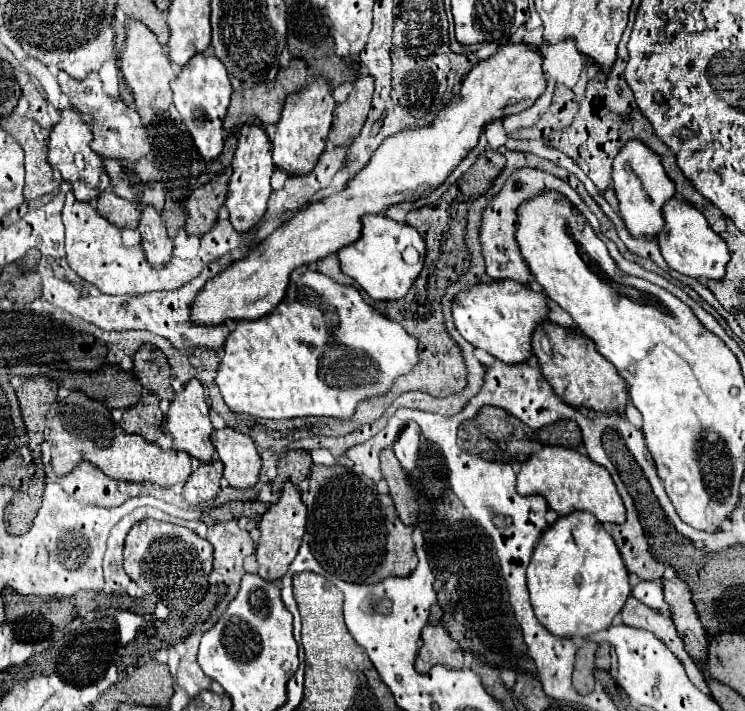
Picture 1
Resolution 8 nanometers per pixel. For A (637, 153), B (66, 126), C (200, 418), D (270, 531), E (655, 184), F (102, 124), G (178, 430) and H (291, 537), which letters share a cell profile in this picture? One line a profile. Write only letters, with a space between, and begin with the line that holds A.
A E
B
C G
D H
F

